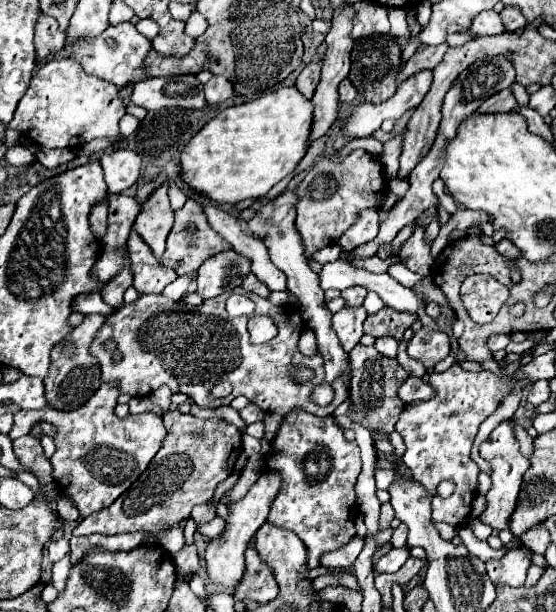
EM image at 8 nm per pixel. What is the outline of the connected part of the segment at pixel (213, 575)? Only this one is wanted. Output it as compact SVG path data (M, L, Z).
M265 471L241 501L229 505L231 515L227 519L227 525L229 525L227 531L223 535L219 535L217 539L211 539L209 545L207 545L207 551L205 551L207 573L209 573L209 579L213 583L225 585L229 589L237 587L237 583L241 581L243 571L245 571L243 553L245 553L249 541L253 539L255 531L267 521L269 509L271 509L271 501L277 497L279 489L281 489L281 477L279 477L279 473L277 471Z

